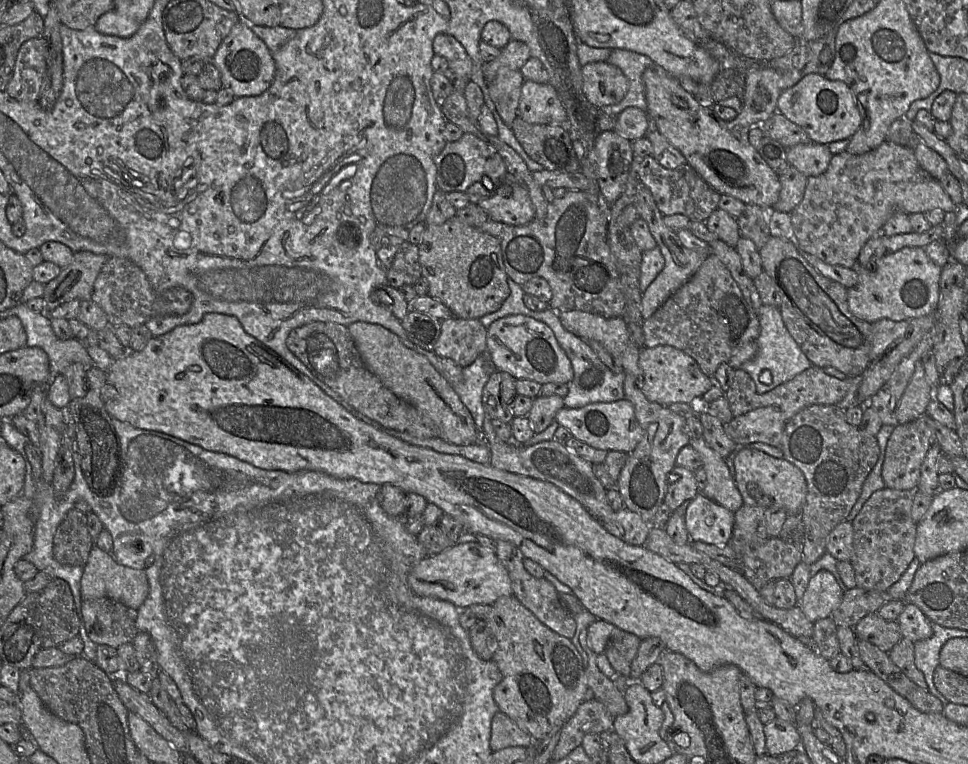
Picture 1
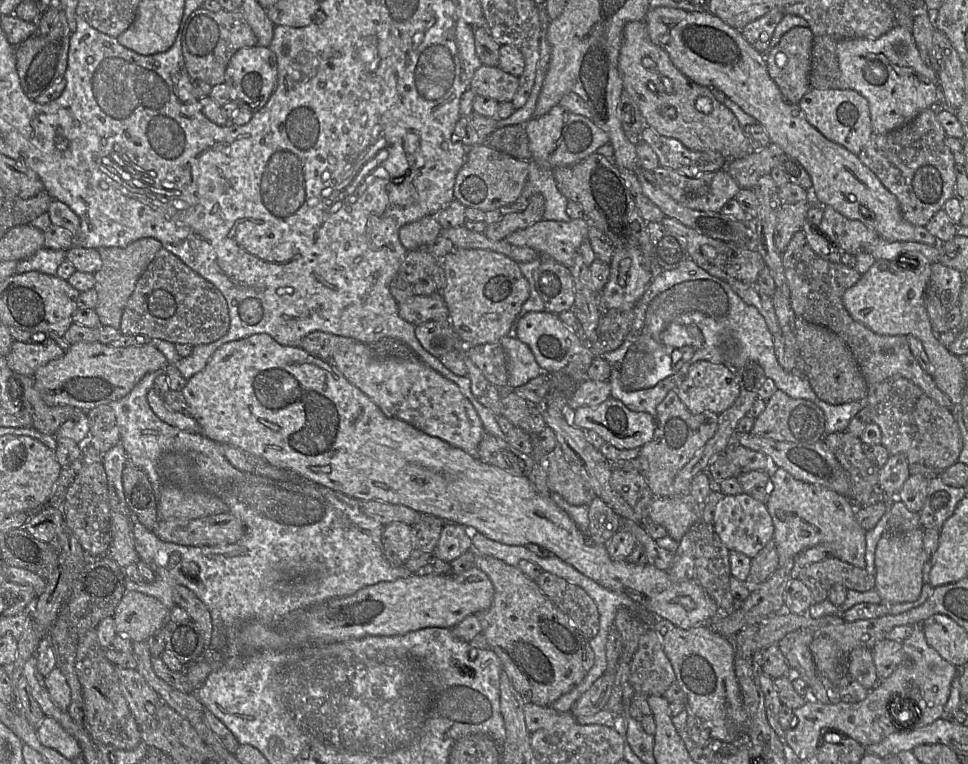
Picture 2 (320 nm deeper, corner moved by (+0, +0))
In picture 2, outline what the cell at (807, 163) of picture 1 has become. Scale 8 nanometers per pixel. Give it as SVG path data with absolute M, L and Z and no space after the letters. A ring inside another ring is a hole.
M669 7L650 8L644 22L652 42L668 53L679 71L701 86L722 91L764 127L772 143L799 161L811 177L813 202L831 206L844 217L863 223L886 241L940 243L924 226L915 226L904 219L896 196L857 155L825 138L807 121L797 104L784 100L768 74L765 54L755 50L743 38L741 31L709 12Z

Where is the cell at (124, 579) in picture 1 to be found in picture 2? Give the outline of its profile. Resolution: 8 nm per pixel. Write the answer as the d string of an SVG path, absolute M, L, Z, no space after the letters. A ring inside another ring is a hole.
M126 591L113 618L118 635L134 641L150 641L168 622L170 610L157 598Z

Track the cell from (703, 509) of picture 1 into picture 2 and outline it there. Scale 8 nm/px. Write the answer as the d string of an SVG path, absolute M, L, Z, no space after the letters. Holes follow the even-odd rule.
M747 493L724 495L717 503L713 526L721 541L730 551L738 551L755 557L766 544L774 539L774 524L766 504Z

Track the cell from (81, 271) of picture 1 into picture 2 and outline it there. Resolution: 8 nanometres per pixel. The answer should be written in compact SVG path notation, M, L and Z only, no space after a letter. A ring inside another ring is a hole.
M152 237L138 239L126 247L98 248L102 265L94 273L94 289L97 292L97 305L94 310L99 316L101 325L119 329L124 308L136 282L162 248L161 242Z

